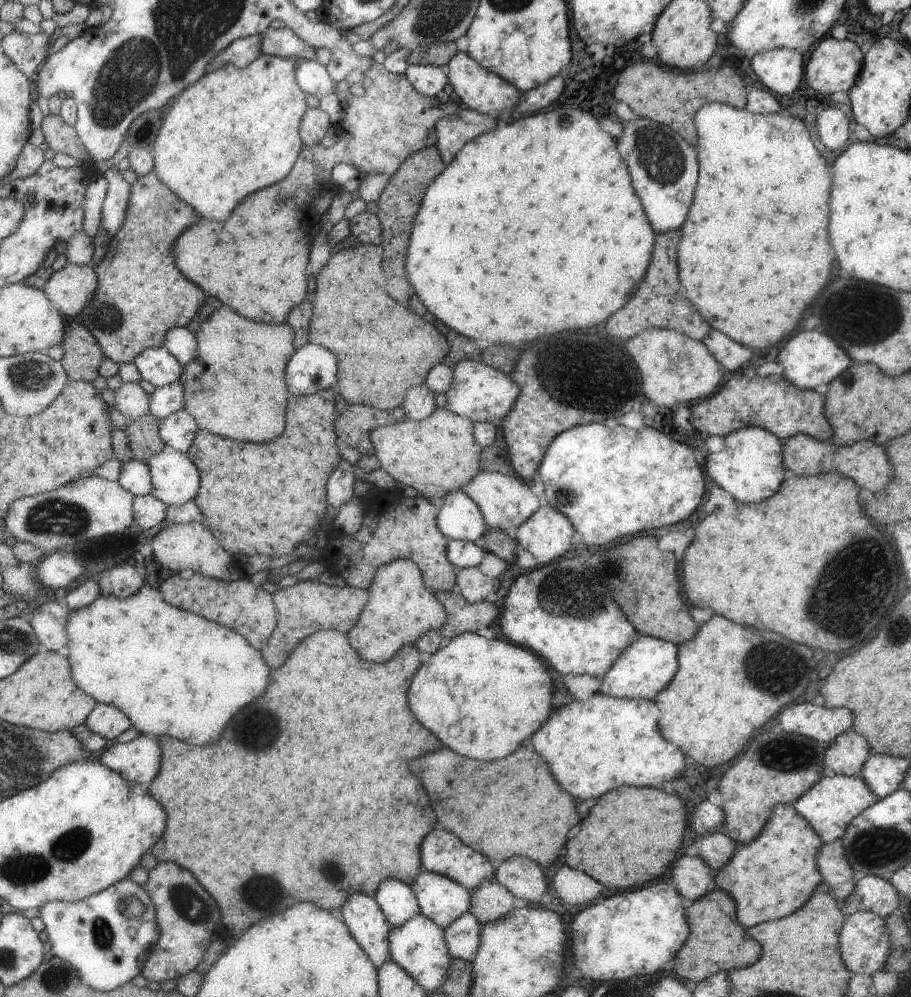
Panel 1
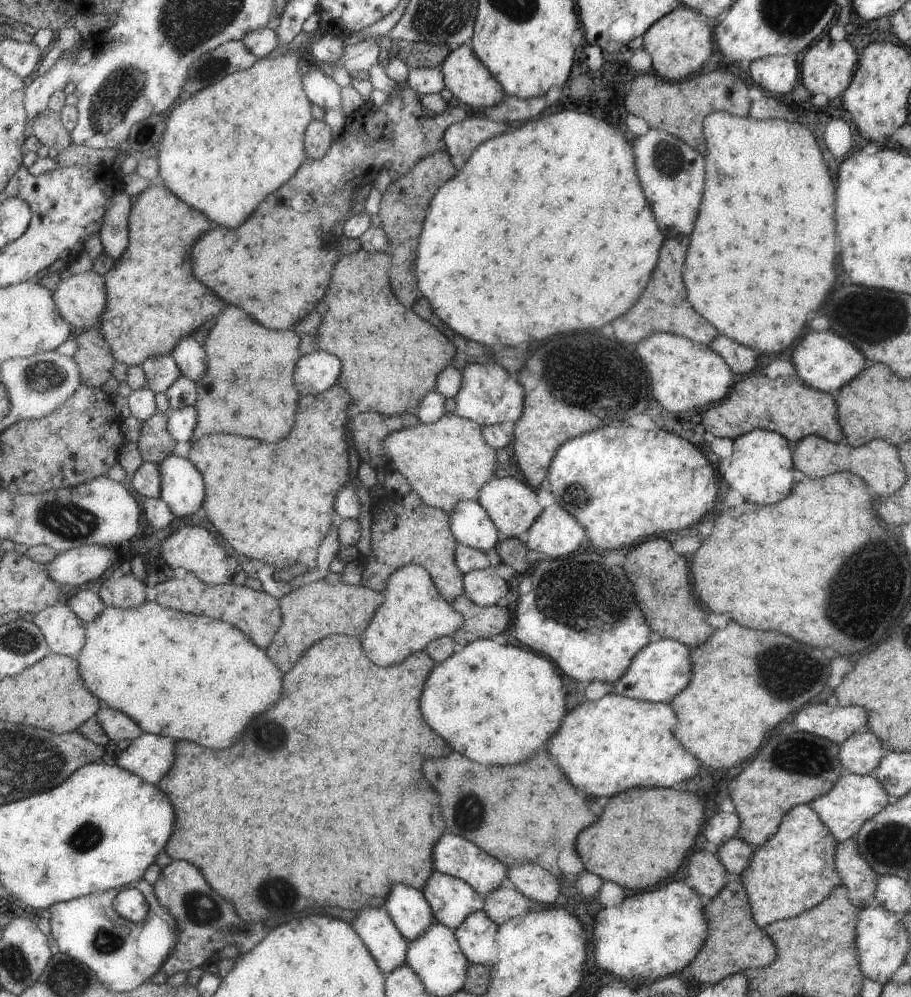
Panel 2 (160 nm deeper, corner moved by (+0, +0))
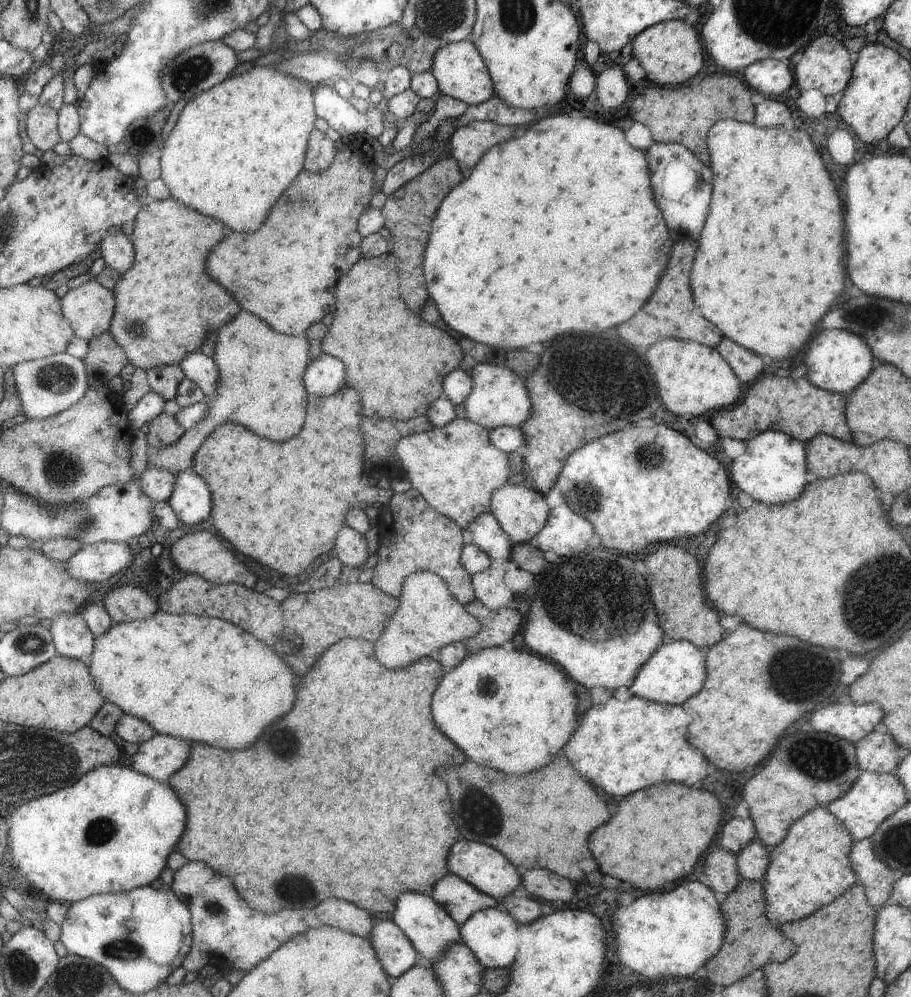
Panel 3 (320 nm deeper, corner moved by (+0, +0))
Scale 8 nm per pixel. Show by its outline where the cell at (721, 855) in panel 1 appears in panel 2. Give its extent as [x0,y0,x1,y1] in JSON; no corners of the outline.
[715,837,753,878]

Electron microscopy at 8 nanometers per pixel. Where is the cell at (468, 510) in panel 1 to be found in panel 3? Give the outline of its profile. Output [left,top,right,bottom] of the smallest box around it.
[467,512,514,560]

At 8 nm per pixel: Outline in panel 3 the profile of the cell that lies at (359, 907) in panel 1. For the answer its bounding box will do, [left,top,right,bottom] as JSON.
[369,919,418,979]

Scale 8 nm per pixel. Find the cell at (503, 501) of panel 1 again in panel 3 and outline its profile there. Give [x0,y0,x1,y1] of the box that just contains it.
[492,483,549,543]

